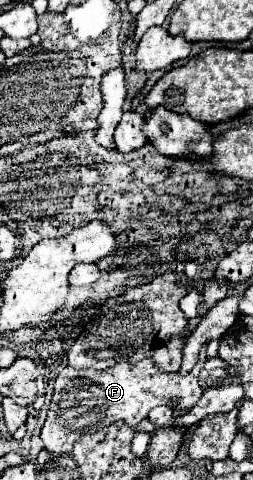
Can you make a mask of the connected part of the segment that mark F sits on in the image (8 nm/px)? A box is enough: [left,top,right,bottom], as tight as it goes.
[41,359,205,455]

